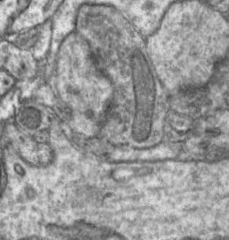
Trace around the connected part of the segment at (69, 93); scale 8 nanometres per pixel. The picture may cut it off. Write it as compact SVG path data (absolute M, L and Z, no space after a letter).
M76 31L70 33L59 48L55 92L71 110L71 117L67 121L71 133L88 138L98 136L114 95L114 86L95 63L88 42Z

